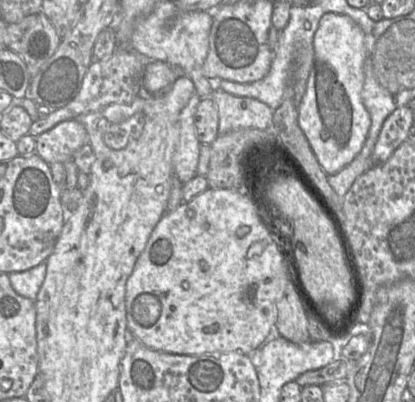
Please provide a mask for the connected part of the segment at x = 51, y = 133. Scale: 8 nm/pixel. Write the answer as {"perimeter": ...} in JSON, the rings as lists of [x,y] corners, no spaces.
{"perimeter":[[[76,119],[63,121],[36,137],[35,153],[48,164],[65,163],[75,152],[89,144],[88,132]]]}

